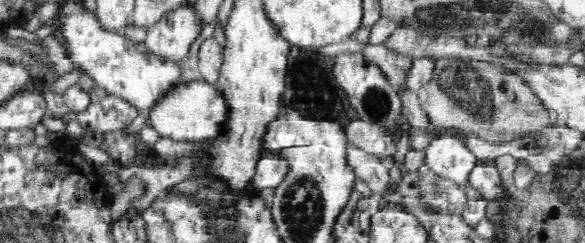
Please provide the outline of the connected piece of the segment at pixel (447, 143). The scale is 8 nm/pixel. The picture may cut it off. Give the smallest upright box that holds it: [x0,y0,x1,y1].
[425,128,479,186]

